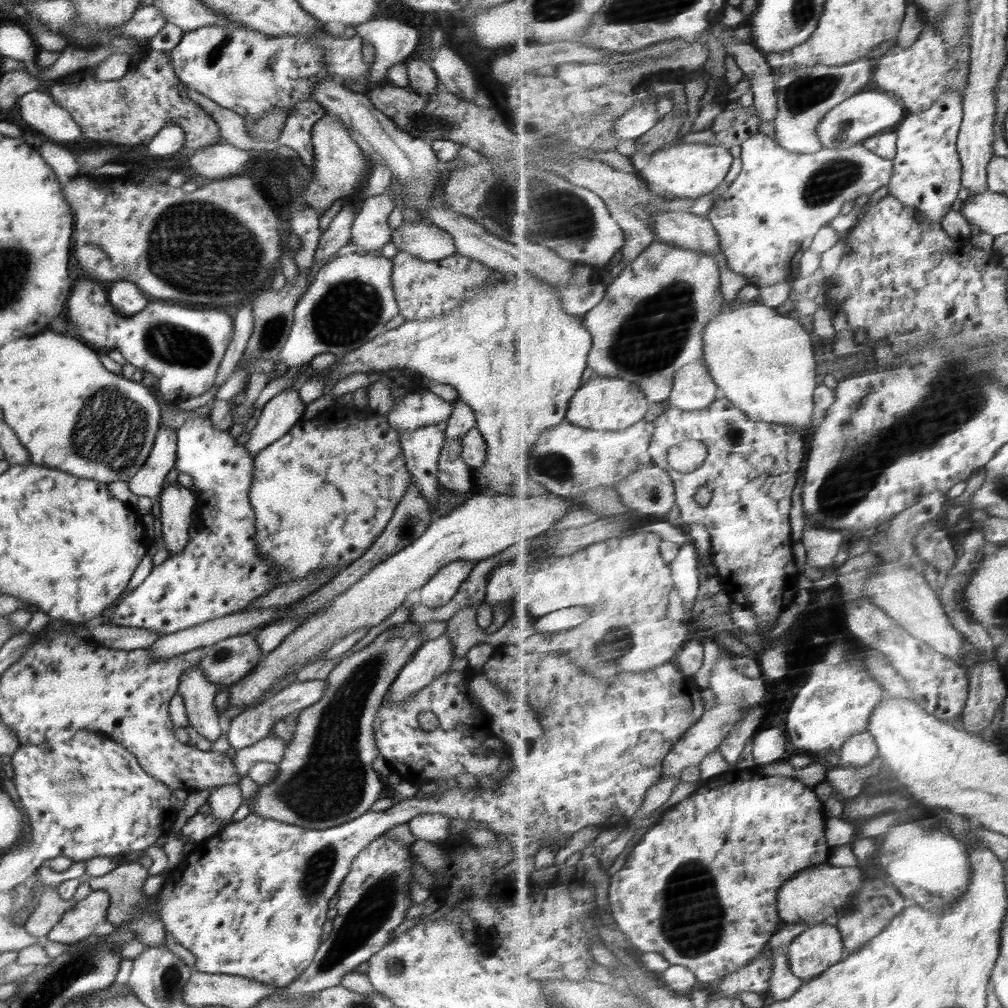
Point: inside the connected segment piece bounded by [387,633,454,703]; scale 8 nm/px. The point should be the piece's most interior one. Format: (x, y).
(434, 656)

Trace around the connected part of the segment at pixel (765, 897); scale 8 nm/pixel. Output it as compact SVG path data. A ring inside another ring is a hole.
M749 773L749 777L742 778L742 780L730 782L730 776L728 776L728 778L720 780L716 788L714 786L710 790L702 788L689 800L670 810L658 825L647 832L643 842L635 848L624 868L612 877L609 900L612 904L611 912L621 933L640 954L660 952L672 961L672 964L680 964L692 969L701 982L720 982L726 975L746 968L752 961L762 956L762 953L768 949L770 941L777 936L784 925L780 908L778 908L778 899L780 899L782 888L792 877L798 876L798 873L802 872L804 868L810 868L816 864L814 858L818 856L818 850L822 852L822 862L818 862L818 864L830 862L833 848L828 846L828 840L826 840L827 819L824 814L824 802L820 800L820 796L816 794L814 788L808 787L798 779L786 776L768 777Z

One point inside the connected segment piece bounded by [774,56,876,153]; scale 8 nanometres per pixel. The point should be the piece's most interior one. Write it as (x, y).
(806, 96)

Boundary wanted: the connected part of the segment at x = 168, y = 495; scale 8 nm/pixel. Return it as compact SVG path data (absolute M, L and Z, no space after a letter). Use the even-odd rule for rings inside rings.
M175 481L165 485L159 496L161 544L168 550L169 555L178 553L190 541L189 527L194 523L196 493Z

